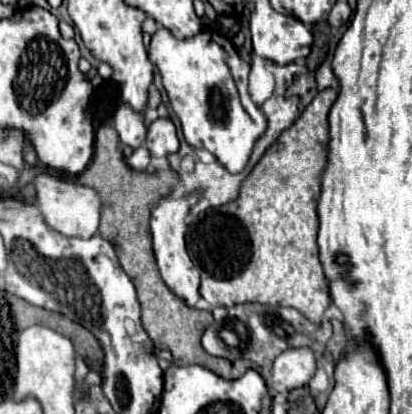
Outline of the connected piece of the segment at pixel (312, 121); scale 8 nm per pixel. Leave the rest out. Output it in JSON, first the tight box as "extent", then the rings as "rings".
{"extent":[186,88,338,324],"rings":[[[332,88],[322,90],[300,114],[300,118],[280,134],[280,138],[266,150],[248,178],[242,182],[240,196],[234,202],[212,208],[200,214],[186,232],[186,246],[192,262],[202,270],[202,298],[212,306],[230,308],[244,302],[260,302],[270,306],[292,306],[302,312],[310,322],[320,324],[326,308],[330,306],[328,280],[318,260],[318,198],[322,172],[328,162],[328,112],[338,92]]]}

